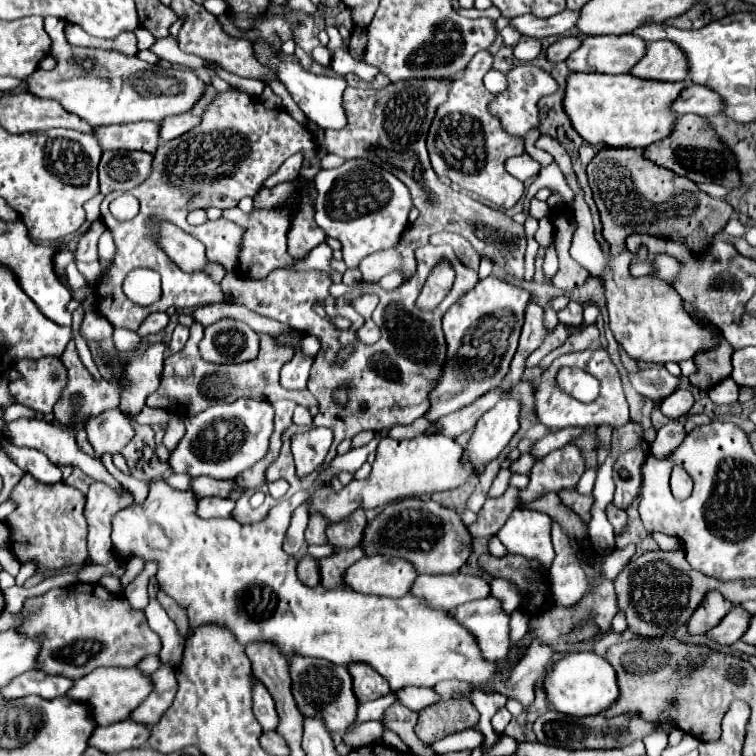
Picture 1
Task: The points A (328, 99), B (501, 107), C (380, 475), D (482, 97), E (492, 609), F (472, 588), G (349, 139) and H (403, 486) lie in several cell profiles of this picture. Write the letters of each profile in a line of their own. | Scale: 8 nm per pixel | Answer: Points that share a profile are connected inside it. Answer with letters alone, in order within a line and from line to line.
A
B
C H
D
E
F
G

